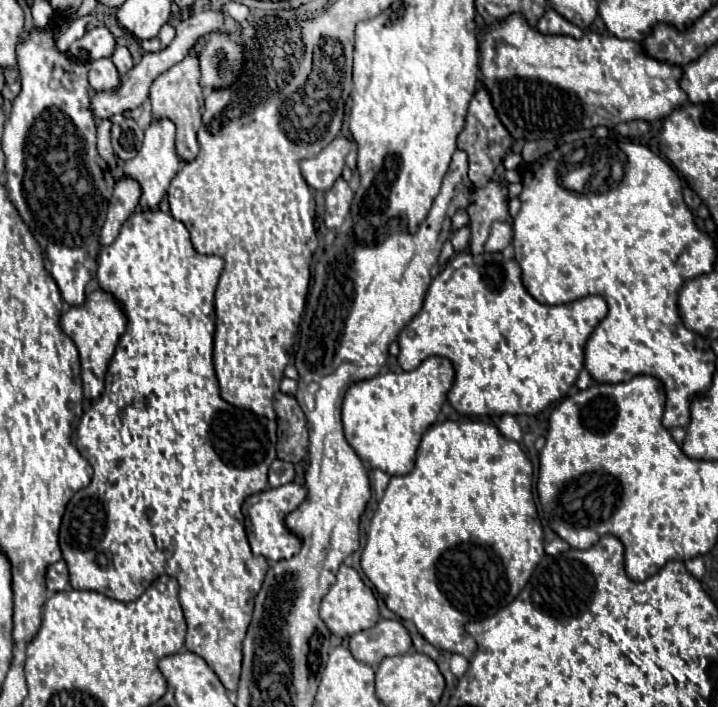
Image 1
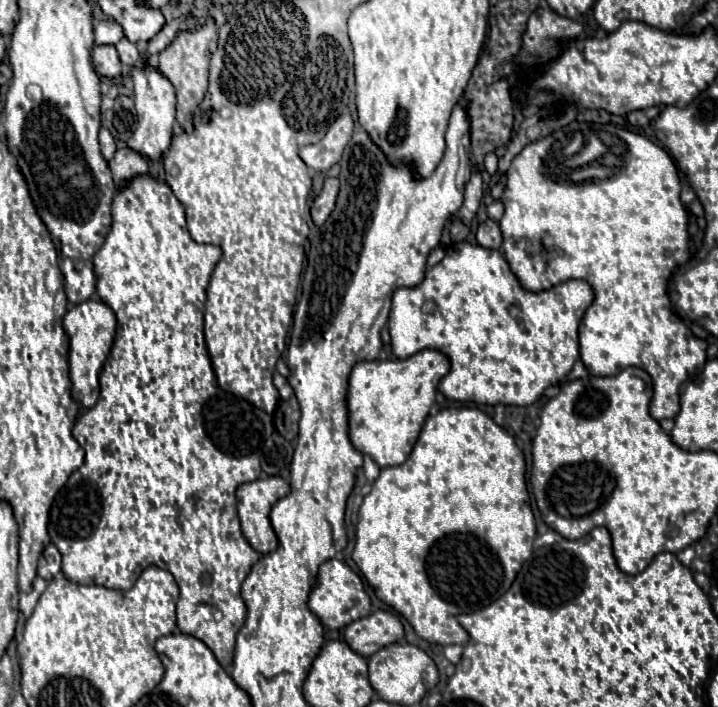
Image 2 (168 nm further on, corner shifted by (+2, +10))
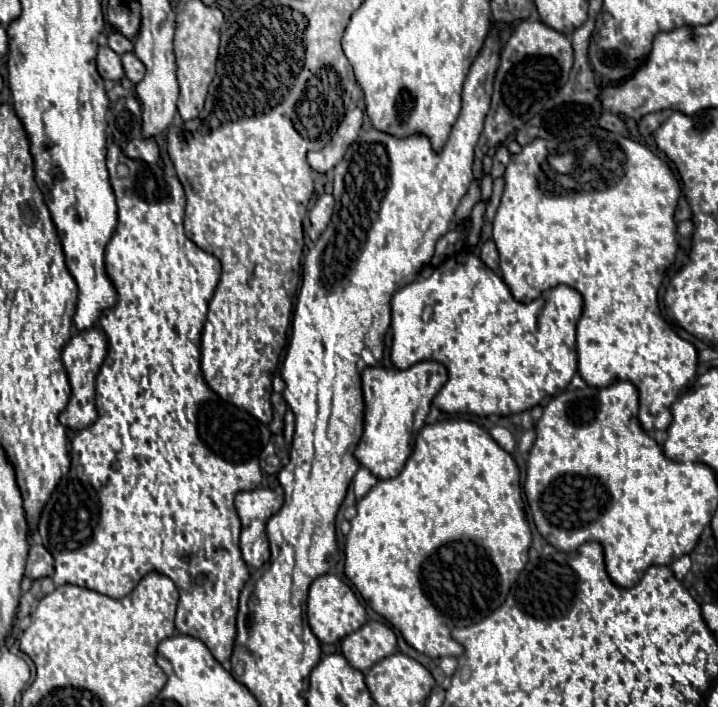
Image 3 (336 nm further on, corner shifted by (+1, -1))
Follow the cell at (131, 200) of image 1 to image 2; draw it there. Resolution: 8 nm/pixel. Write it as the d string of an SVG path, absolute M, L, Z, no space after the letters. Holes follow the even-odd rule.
M120 148L110 160L110 170L114 184L118 188L124 188L124 184L128 184L132 176L142 176L148 172L148 160L130 148Z

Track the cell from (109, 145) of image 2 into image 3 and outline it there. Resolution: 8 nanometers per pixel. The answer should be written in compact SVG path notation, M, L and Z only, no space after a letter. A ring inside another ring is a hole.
M111 143L107 149L107 165L109 165L109 175L111 175L111 185L113 185L113 191L117 197L119 219L117 219L117 229L115 229L115 233L113 233L113 237L105 249L105 265L107 265L107 275L117 289L119 301L113 309L105 311L99 319L99 327L107 335L107 343L109 343L109 349L107 349L109 353L107 353L107 357L101 365L101 371L96 377L95 406L97 413L99 413L99 419L91 427L79 431L73 437L73 441L71 441L71 469L69 469L67 481L79 481L79 483L59 483L55 487L55 491L51 493L51 499L47 501L47 505L41 511L39 535L43 539L45 549L55 559L55 573L51 577L55 585L71 583L71 585L93 589L93 591L107 595L107 597L113 597L113 599L121 599L133 591L133 587L141 581L141 577L145 577L145 573L159 571L163 575L167 575L171 581L175 581L177 589L181 587L181 599L179 599L179 609L177 609L177 617L175 617L175 627L179 629L179 633L201 639L209 647L209 651L213 653L213 657L219 663L225 663L231 657L236 638L237 599L239 599L239 593L241 593L245 581L249 579L249 567L245 565L245 561L241 557L241 549L239 549L241 523L239 523L239 515L235 511L233 499L239 491L257 489L257 485L261 483L261 477L263 477L263 471L259 467L259 455L263 449L261 429L259 429L259 421L253 415L249 415L247 411L237 411L233 405L221 401L219 395L207 387L203 373L201 373L201 363L199 363L201 331L203 331L205 317L207 317L207 305L209 305L213 291L215 291L219 277L221 277L221 263L215 255L199 249L183 231L185 191L181 187L181 181L173 173L165 173L165 169L161 169L159 165L149 165L149 163L145 165L141 161L129 159L121 151L121 147L115 143Z

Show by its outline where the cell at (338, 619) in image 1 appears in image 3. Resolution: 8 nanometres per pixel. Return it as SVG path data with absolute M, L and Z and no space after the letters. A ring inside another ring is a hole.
M327 573L327 575L317 577L311 583L311 587L309 587L307 619L309 619L309 625L311 625L313 635L321 643L337 643L345 635L357 631L367 621L367 613L365 613L363 605L359 603L359 599L355 597L355 593L351 591L351 587L345 585L337 575L329 575Z

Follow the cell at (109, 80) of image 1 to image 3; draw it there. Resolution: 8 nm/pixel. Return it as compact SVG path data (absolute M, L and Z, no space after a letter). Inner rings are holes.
M107 45L99 47L99 55L97 55L97 69L101 73L103 79L113 79L119 81L125 73L123 73L123 65L121 65L121 57Z

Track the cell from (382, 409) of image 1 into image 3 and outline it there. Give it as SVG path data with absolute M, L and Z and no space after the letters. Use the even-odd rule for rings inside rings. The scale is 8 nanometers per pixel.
M421 361L405 371L367 367L361 379L365 397L365 431L353 455L377 479L391 479L401 473L409 459L417 431L429 415L431 401L447 381L447 369L437 361Z

